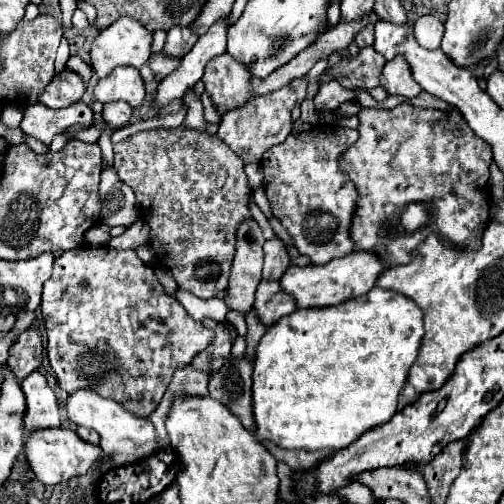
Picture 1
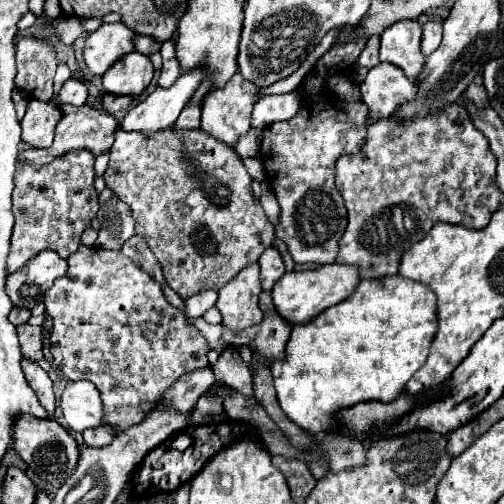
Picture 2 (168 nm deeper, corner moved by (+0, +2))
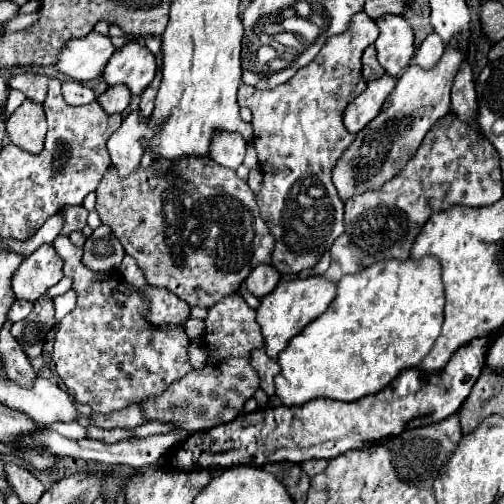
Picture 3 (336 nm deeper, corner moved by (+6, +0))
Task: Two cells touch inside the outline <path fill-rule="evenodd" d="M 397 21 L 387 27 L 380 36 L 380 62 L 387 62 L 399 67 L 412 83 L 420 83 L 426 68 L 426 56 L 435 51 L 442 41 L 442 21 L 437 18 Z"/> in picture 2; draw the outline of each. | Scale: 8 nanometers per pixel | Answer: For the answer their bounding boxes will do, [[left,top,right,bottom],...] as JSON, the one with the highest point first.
[[421,18,442,56],[380,19,426,83]]

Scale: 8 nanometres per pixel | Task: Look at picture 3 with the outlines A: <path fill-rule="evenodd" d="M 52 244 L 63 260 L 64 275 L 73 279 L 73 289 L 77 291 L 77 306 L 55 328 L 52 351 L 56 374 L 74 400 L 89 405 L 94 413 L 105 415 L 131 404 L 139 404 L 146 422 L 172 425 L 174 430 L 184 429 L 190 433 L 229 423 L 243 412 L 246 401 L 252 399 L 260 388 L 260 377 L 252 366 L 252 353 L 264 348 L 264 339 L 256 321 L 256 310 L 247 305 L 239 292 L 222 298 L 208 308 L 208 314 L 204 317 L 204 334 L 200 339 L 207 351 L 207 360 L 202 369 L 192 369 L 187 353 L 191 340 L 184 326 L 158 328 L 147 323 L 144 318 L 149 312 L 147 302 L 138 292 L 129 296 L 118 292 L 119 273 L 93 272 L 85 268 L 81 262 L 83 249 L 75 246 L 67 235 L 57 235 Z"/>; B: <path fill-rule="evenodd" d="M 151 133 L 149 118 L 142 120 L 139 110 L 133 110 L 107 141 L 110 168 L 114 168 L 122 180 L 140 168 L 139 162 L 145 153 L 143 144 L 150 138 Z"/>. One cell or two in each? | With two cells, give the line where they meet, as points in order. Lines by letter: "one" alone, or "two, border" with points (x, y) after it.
A: two, border (192, 369), (177, 377), (160, 393), (146, 396), (137, 403)
B: one

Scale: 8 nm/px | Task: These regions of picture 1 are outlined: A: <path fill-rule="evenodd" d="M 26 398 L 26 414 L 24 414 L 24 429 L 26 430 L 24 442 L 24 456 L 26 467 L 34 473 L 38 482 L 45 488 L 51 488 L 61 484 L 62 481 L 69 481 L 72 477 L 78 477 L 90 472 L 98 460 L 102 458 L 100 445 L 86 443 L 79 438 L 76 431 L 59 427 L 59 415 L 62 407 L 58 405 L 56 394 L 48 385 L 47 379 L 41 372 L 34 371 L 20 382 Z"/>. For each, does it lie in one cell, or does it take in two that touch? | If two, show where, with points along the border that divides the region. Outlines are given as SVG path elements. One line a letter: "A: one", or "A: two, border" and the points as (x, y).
A: two, border (58, 427), (40, 428), (27, 433)

